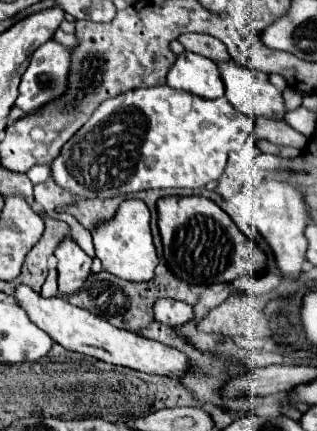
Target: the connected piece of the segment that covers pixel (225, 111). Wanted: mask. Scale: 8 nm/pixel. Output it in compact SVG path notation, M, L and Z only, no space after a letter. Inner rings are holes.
M152 86L152 88L134 88L128 90L124 94L118 94L106 102L102 102L96 112L92 114L92 118L62 146L58 158L52 160L50 164L50 178L62 188L72 192L78 198L114 198L114 196L122 196L122 194L134 194L134 192L142 192L142 190L150 190L150 188L204 188L210 180L218 180L224 166L226 166L226 158L230 150L236 150L236 142L246 142L248 138L252 138L252 120L250 116L242 114L240 110L236 110L228 98L214 98L214 100L206 100L200 98L196 94L188 94L182 90L174 90L170 86Z

